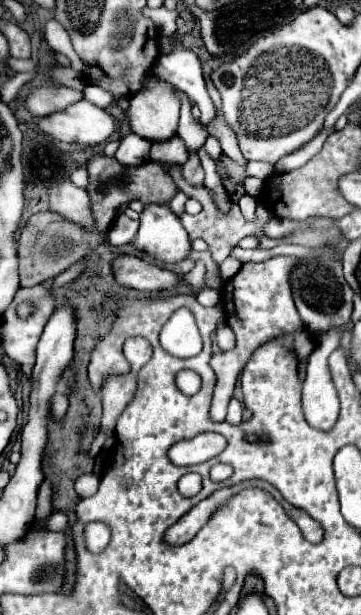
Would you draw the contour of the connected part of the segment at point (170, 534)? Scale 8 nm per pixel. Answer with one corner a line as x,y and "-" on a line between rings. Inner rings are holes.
238,485
228,487
228,489
220,489
214,495
210,495
208,499
200,501
178,523
174,523
166,531
166,543
170,543
170,545
184,545
184,543
188,543
202,529
202,525
210,519
210,515
214,513
214,509
222,507
236,493
238,493

